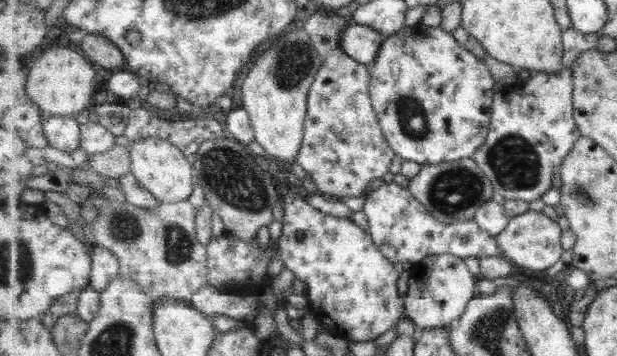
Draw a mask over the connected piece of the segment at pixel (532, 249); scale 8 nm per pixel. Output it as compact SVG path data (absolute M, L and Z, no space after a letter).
M529 210L518 216L511 216L509 225L496 236L498 244L505 252L506 258L510 262L534 272L535 270L548 270L550 266L554 266L560 256L562 256L563 230L557 221L552 220L550 216L542 213L542 211Z

